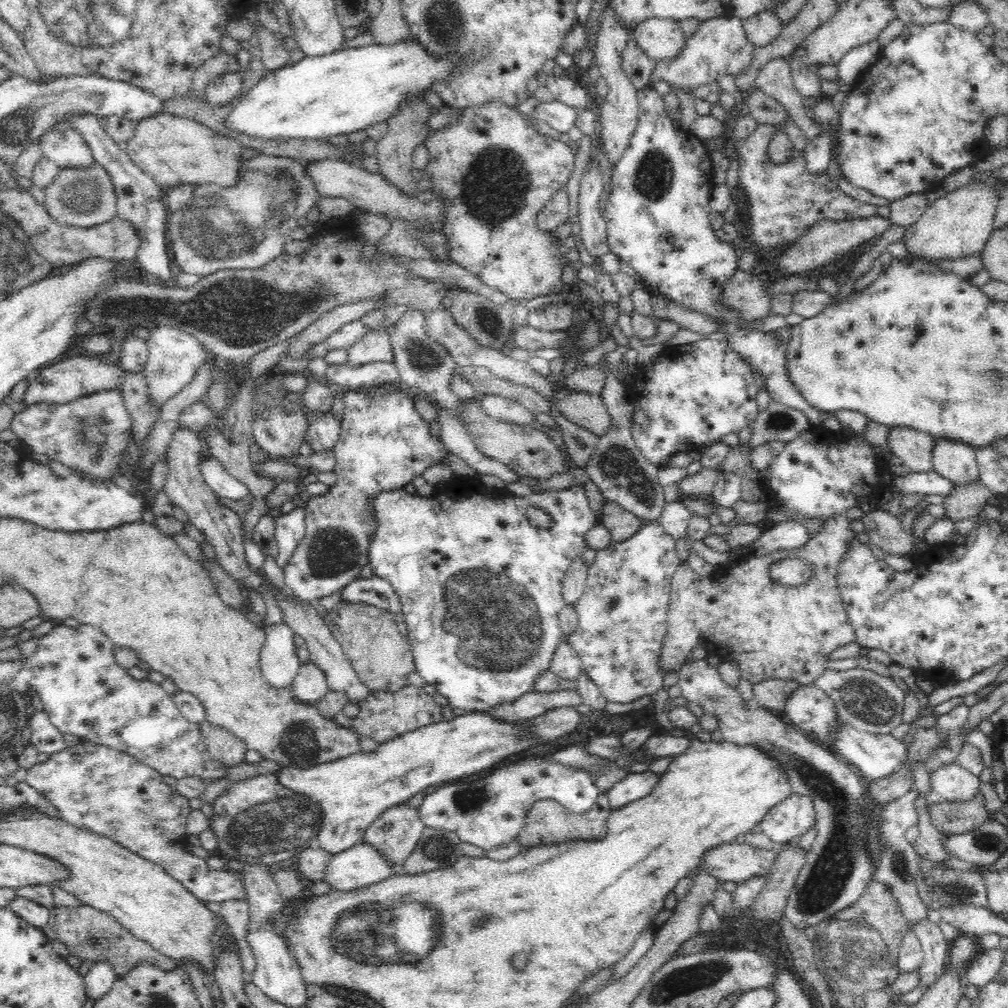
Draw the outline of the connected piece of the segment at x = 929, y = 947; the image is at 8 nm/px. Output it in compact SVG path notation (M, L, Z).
M927 917L919 920L913 930L922 943L924 958L919 966L919 986L933 988L945 972L950 931L944 926L930 921Z

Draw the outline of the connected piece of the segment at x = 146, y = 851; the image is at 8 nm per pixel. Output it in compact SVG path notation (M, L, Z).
M81 739L79 744L66 745L64 750L51 754L45 762L34 764L27 772L26 782L60 811L62 821L108 837L134 854L161 866L198 900L223 903L227 900L246 899L244 881L236 872L224 869L214 871L206 863L206 859L184 851L188 844L185 826L191 812L188 799L166 785L162 776L156 770L150 769L150 766L109 746Z

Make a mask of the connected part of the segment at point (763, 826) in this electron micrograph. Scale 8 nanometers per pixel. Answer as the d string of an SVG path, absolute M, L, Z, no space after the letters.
M792 793L759 822L758 828L778 844L794 841L815 824L815 804L813 798Z

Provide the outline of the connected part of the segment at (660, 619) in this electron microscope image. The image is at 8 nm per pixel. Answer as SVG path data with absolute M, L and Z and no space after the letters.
M650 521L628 540L612 542L598 550L589 566L584 592L573 606L579 616L578 625L565 640L582 659L586 675L609 701L628 703L642 696L654 695L662 688L665 673L659 668L659 654L668 629L671 583L681 565L675 540L664 533L658 523Z

